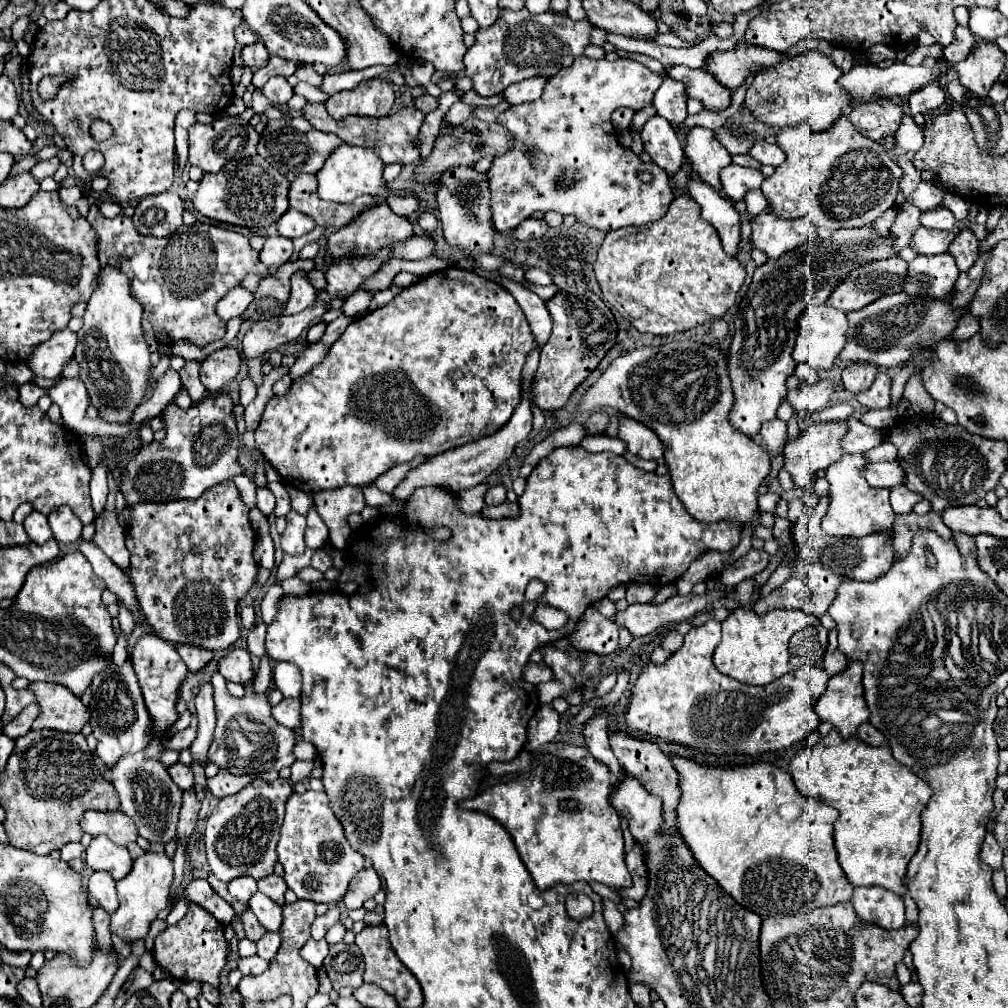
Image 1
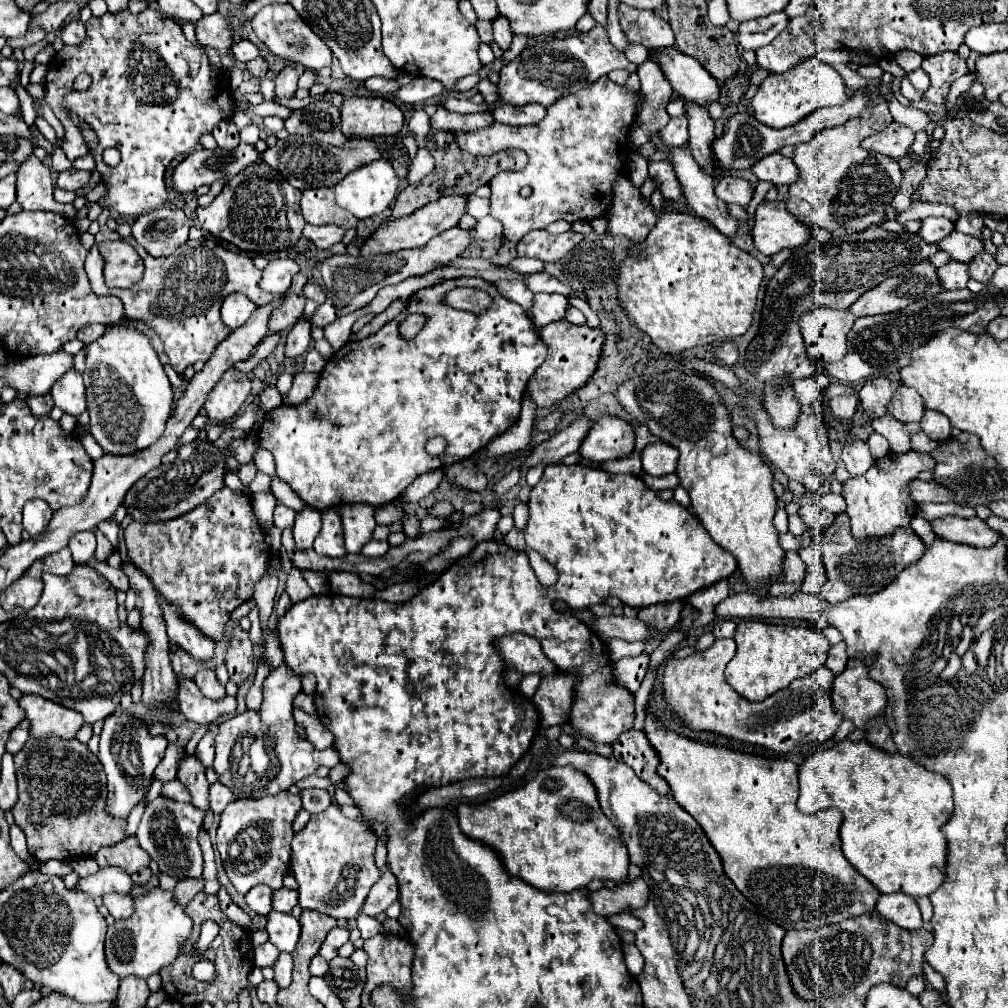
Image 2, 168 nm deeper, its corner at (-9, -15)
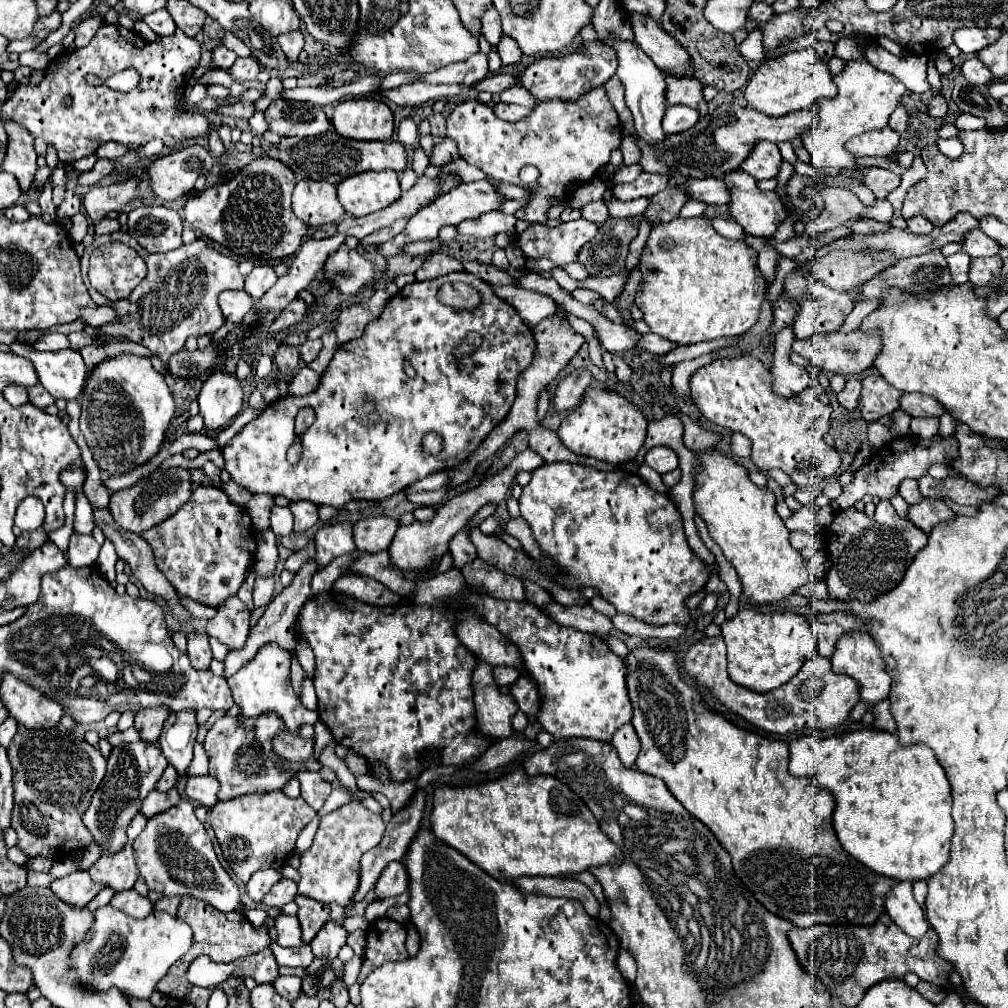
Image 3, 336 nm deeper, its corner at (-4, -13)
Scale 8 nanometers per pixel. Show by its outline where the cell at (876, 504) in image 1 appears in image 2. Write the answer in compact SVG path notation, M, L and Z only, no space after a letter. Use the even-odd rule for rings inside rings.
M905 452L905 454L889 454L863 474L843 482L843 498L847 502L847 516L851 520L851 536L853 538L883 538L893 536L897 528L907 528L911 516L915 514L915 504L909 500L909 492L905 492L905 484L915 480L919 472L931 470L933 458L923 452Z

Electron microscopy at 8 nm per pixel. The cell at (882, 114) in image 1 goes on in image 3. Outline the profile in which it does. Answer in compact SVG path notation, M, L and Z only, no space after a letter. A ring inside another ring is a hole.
M890 128L866 132L860 136L850 138L844 148L854 156L890 156L896 152L900 136Z

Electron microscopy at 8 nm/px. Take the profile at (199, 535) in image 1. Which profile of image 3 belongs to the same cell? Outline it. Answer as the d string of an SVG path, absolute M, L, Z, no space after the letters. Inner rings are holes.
M198 486L176 514L142 534L142 538L156 548L156 566L160 566L168 582L180 594L204 606L218 606L224 598L238 592L256 552L256 532L246 508L232 504L214 486Z

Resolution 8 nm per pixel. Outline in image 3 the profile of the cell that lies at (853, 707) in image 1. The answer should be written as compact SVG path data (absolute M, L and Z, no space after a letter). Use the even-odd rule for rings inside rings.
M860 630L846 632L838 640L836 652L832 654L830 662L832 662L832 670L836 674L848 674L850 678L854 678L860 684L860 694L862 694L864 702L876 704L876 702L888 698L890 686L892 686L892 678L890 678L890 674L886 674L886 662L882 658L876 642L866 632L860 632Z

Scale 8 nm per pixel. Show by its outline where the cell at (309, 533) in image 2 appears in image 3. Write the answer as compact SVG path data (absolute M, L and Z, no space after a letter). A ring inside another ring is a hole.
M290 502L290 510L294 514L294 532L306 532L318 522L318 506L312 502Z

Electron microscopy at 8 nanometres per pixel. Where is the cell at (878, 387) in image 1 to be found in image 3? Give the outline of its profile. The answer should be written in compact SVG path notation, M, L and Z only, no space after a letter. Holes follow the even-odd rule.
M904 394L900 408L906 410L910 416L936 416L936 418L940 418L946 412L946 408L938 400L926 396L926 394Z

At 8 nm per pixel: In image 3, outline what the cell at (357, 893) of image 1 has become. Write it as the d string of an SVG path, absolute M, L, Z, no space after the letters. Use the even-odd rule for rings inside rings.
M390 862L376 882L374 894L378 900L398 896L408 890L408 872L402 862Z

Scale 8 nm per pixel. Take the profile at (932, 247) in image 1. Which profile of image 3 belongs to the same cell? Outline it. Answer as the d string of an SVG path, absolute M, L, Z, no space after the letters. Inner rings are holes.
M970 230L964 238L964 252L968 252L972 258L984 258L984 256L996 256L1000 252L1000 244L986 236L982 230Z

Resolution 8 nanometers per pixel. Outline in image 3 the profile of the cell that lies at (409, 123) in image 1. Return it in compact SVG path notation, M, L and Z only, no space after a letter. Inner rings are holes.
M274 100L264 110L268 130L280 136L316 136L328 130L330 122L322 108L296 100Z

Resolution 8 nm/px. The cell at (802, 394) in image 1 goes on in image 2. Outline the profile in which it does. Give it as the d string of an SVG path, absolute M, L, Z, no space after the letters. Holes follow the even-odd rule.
M853 394L835 396L827 402L827 406L835 418L839 418L839 420L850 419L857 408L857 396L853 396Z

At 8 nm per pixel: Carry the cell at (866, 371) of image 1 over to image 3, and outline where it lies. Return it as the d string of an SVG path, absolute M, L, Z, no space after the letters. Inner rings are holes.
M880 374L866 376L862 380L862 394L860 394L860 414L866 422L880 420L886 414L892 414L894 410L900 408L900 398L902 390L896 390Z

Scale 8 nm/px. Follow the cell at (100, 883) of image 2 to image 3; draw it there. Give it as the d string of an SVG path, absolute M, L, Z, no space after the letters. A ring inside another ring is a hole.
M72 872L64 878L58 878L50 884L50 890L54 892L56 898L60 898L62 902L68 902L70 906L84 906L88 904L98 890L102 890L104 886L96 886L96 882L90 880L88 872Z

